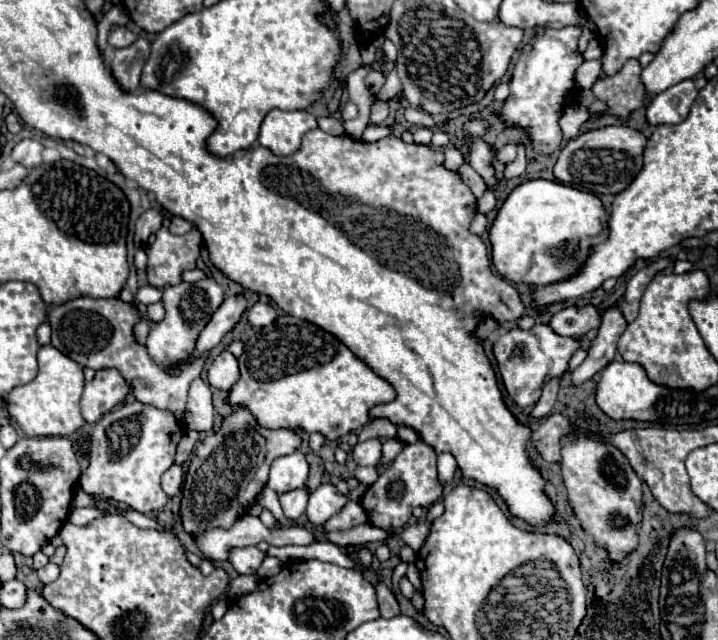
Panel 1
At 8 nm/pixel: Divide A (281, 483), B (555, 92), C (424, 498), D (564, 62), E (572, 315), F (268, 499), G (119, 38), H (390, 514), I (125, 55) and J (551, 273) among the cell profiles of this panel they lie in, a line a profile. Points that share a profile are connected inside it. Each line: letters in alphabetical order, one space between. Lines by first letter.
A
B D
C H
E
F
G
I
J

